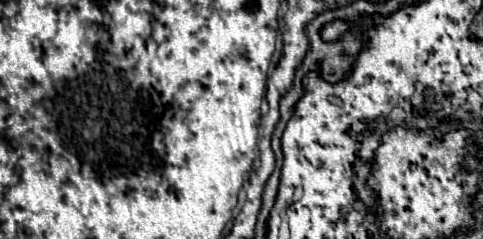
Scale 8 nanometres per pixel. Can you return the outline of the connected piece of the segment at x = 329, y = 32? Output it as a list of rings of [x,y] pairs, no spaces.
[[[337,20],[337,22],[331,22],[329,26],[325,26],[325,28],[321,30],[321,36],[323,36],[323,40],[327,40],[327,42],[333,42],[333,40],[341,38],[341,34],[343,34],[345,30],[349,30],[349,28],[351,28],[351,24]]]

